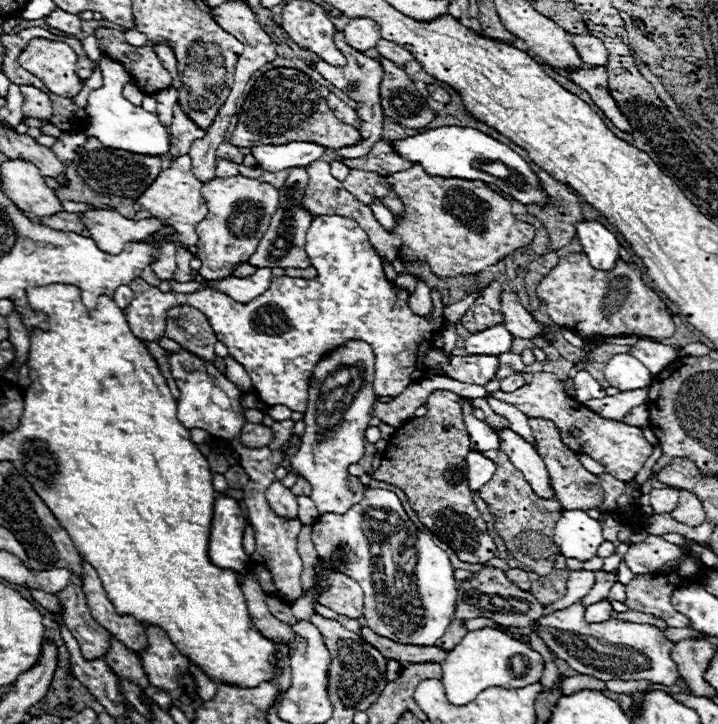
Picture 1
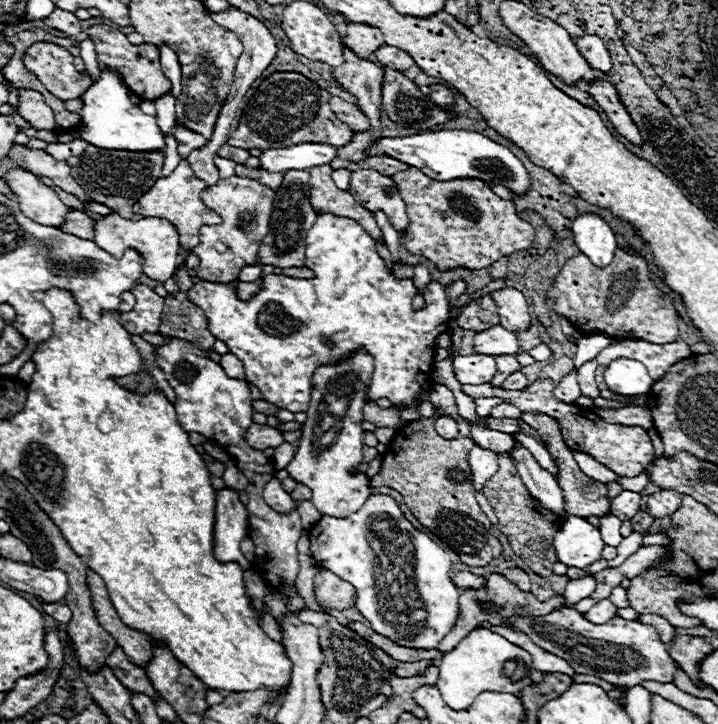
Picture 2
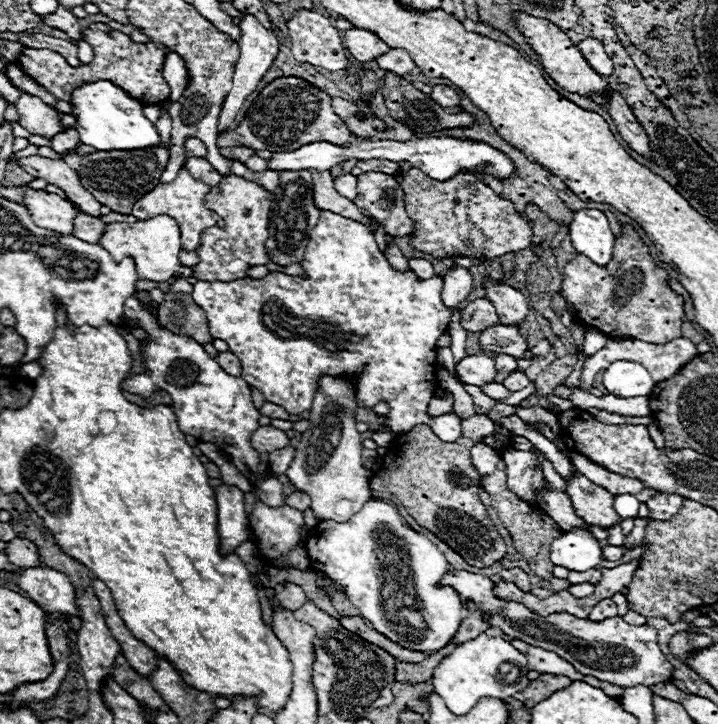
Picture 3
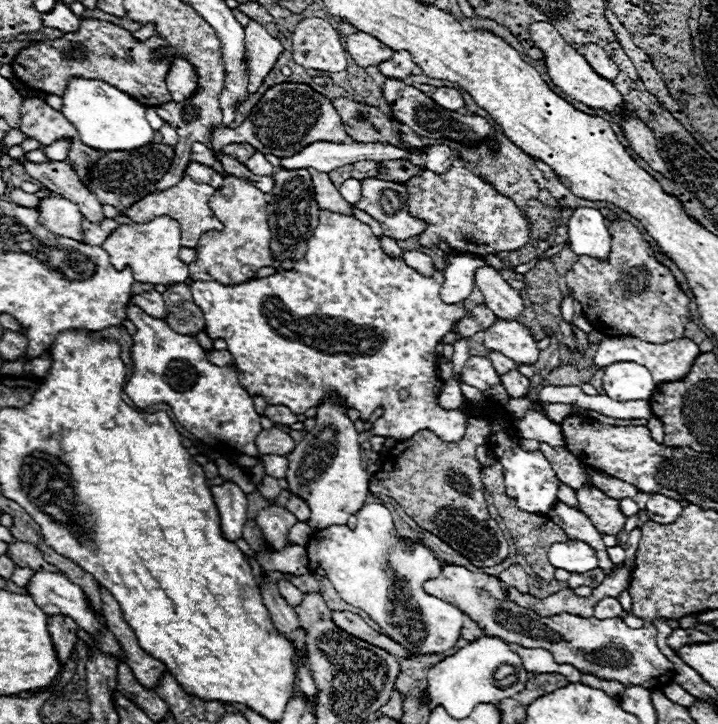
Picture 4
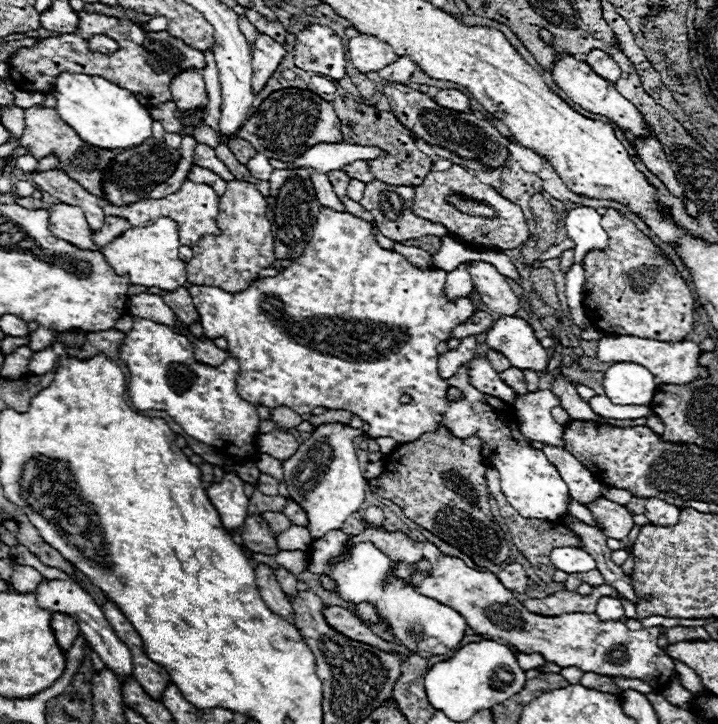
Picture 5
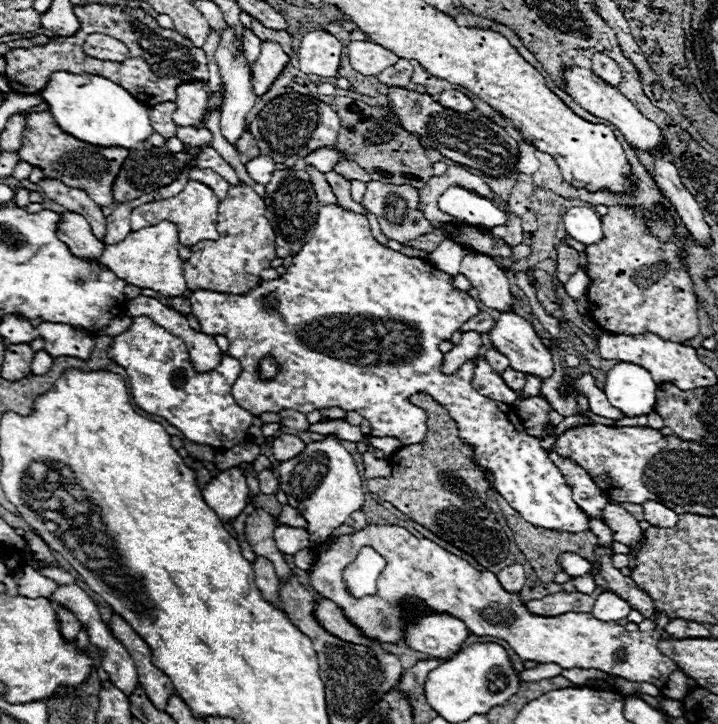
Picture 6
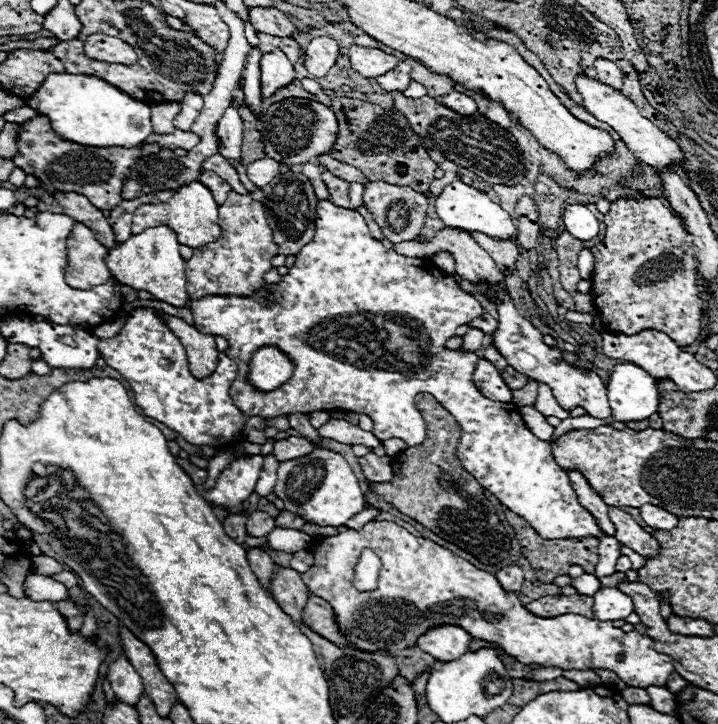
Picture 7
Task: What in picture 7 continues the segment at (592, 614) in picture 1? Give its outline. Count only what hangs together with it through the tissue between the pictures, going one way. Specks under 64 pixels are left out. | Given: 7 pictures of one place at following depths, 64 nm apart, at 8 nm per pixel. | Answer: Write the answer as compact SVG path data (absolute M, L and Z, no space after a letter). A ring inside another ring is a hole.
M600 588L594 596L594 616L596 620L624 620L634 612L634 602L628 594L618 588Z

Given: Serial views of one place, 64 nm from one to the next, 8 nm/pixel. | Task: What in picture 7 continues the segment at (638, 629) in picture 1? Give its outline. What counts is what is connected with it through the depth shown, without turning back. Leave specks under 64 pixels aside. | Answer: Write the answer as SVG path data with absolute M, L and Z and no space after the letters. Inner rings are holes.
M372 520L360 530L340 526L338 534L324 538L322 544L326 544L328 550L316 550L320 542L310 542L308 550L314 554L314 566L300 576L310 588L310 594L334 606L336 624L346 636L346 646L354 650L400 652L414 648L416 640L438 624L460 624L472 638L488 642L520 664L558 666L562 670L606 668L618 674L626 686L644 690L648 686L666 686L668 674L674 672L672 658L658 654L652 638L646 634L626 634L614 628L612 622L588 620L578 614L538 618L522 606L516 592L502 590L494 574L478 570L448 548L414 536L394 522ZM380 540L390 542L392 548L380 550ZM362 548L372 548L382 562L376 580L378 588L372 592L358 592L352 584L354 566Z

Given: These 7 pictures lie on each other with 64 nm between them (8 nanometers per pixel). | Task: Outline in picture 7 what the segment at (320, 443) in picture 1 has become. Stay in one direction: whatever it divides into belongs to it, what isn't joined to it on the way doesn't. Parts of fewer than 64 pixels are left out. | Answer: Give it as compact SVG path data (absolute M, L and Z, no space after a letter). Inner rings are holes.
M314 448L314 452L302 458L280 462L278 482L272 494L284 502L286 512L292 512L320 526L346 524L352 516L364 510L364 494L352 468L340 454L326 448Z

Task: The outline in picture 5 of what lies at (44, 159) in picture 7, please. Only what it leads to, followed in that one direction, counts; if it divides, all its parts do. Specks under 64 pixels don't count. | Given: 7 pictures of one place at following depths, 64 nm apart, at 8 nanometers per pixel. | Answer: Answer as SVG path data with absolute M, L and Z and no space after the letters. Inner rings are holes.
M32 106L32 108L24 110L24 118L26 118L26 128L24 128L20 144L24 148L28 148L26 154L34 156L36 160L42 160L42 158L54 154L58 158L56 168L68 172L68 176L72 176L72 180L76 180L82 188L88 188L88 192L92 192L96 198L104 200L102 180L104 180L104 174L110 168L112 160L116 158L118 150L106 150L106 148L88 146L84 140L80 140L80 136L70 126L66 126L60 120L56 110L52 110L52 108Z

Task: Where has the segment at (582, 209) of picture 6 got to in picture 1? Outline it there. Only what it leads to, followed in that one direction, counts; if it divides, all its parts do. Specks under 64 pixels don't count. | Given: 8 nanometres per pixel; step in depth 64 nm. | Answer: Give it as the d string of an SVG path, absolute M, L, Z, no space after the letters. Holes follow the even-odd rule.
M582 220L576 224L576 238L596 270L608 270L614 266L620 242L604 224L596 220Z

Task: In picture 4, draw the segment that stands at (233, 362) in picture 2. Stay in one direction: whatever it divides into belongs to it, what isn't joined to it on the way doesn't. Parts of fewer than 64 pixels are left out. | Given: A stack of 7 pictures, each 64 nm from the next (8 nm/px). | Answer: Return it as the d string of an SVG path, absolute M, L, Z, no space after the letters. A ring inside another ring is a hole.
M206 350L206 356L216 366L228 366L230 362L234 362L234 358L232 358L232 354L228 350Z

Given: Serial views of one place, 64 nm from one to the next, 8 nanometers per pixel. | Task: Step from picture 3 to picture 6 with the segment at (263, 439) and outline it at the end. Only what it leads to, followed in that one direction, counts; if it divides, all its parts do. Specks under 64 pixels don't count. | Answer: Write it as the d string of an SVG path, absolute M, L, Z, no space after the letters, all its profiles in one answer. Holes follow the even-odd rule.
M278 434L272 442L272 452L278 462L286 462L286 460L298 456L304 448L306 448L306 444L292 434Z

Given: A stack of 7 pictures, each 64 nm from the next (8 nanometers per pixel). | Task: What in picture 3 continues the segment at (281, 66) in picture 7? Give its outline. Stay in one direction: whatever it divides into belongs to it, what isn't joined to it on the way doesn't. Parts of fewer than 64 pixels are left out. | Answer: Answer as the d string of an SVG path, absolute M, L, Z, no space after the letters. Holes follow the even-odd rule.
M244 14L242 20L234 18L234 22L240 26L242 30L242 38L240 38L240 58L238 58L238 64L236 64L236 72L234 72L234 86L232 86L232 92L226 96L224 100L224 108L222 108L222 114L220 114L220 124L218 124L218 130L224 132L230 128L230 124L234 122L244 98L248 94L252 94L258 86L258 82L262 80L262 76L268 72L268 68L272 66L272 62L276 60L278 56L278 50L280 50L280 42L278 38L266 30L254 16L250 14Z

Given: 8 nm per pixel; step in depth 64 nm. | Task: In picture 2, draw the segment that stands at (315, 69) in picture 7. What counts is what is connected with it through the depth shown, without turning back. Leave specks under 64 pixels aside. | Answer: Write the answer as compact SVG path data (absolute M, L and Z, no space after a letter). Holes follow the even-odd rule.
M292 2L290 6L284 8L284 16L282 16L280 26L286 32L286 36L290 40L290 48L296 54L306 56L308 60L322 60L330 68L344 64L340 34L336 30L336 26L330 22L330 18L318 6L314 6L310 2Z

